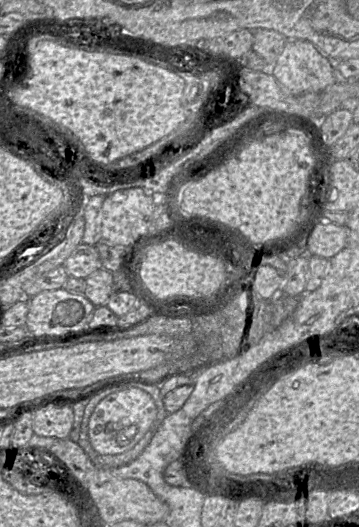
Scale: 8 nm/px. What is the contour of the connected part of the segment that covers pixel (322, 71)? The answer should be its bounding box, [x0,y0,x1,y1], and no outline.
[269,40,338,92]

